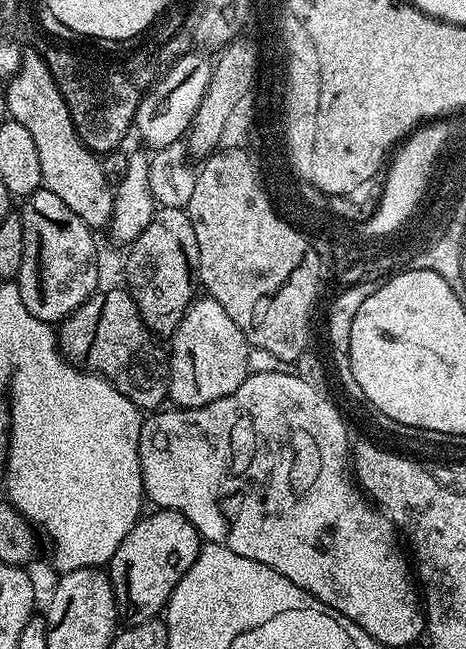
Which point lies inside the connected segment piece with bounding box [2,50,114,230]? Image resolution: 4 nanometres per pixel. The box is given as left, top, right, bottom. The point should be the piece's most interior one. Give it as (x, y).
(69, 169)

